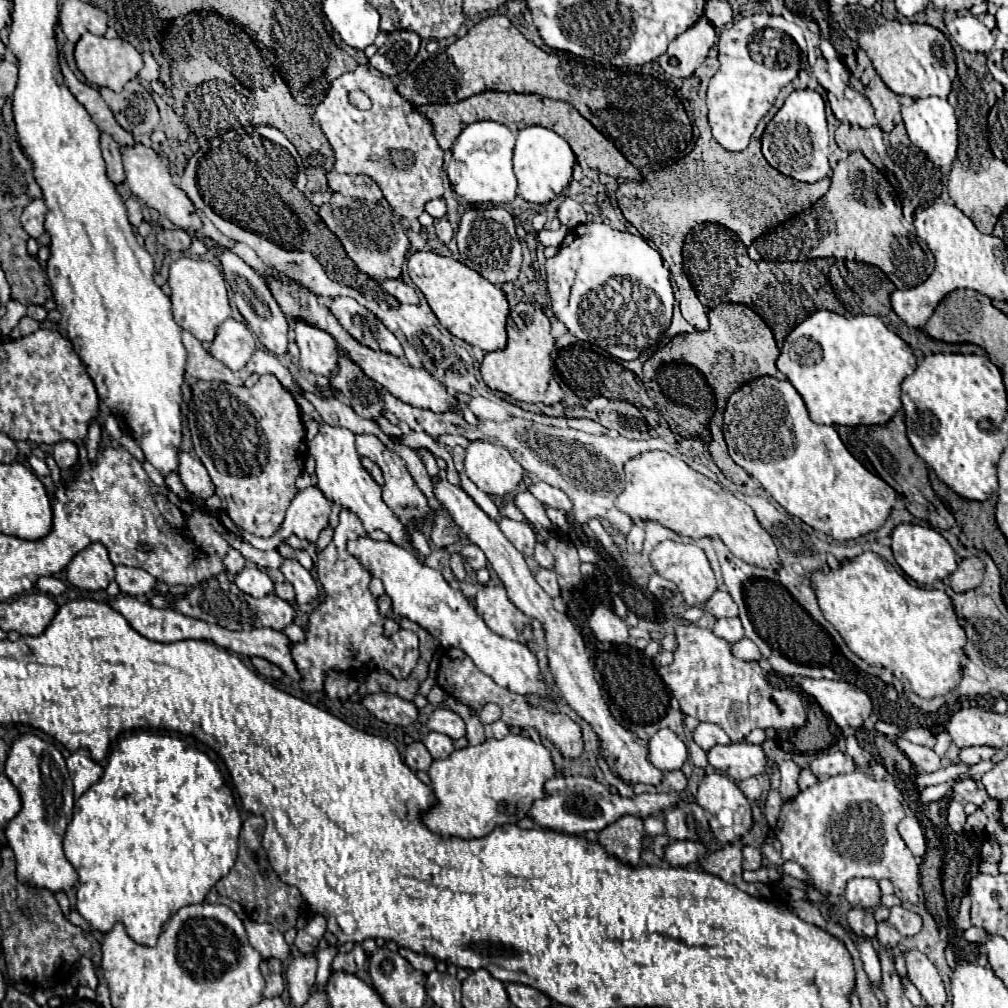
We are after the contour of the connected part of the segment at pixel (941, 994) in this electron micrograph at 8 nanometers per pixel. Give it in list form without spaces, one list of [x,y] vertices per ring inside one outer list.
[[[907,950],[905,952],[905,960],[907,960],[909,980],[923,994],[925,1002],[929,1006],[935,1006],[935,1004],[943,1006],[947,1002],[947,994],[945,994],[941,976],[937,974],[937,970],[929,962],[929,958],[923,952],[919,952],[919,950]]]

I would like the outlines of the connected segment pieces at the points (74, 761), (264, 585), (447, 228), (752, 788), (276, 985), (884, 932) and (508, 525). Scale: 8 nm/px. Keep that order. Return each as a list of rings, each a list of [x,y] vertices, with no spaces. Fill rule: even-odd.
[[[77,750],[75,754],[71,754],[67,758],[67,768],[69,768],[71,780],[75,786],[75,798],[87,792],[87,788],[93,786],[99,780],[99,776],[103,774],[103,768],[89,758],[87,750]]]
[[[245,568],[235,576],[235,584],[241,592],[253,596],[253,598],[263,598],[273,592],[273,582],[271,578],[261,572],[259,568]]]
[[[439,218],[439,220],[435,222],[435,232],[437,232],[437,238],[439,238],[443,244],[449,244],[451,238],[455,236],[455,232],[453,232],[453,228],[451,228],[451,224],[449,224],[447,218]]]
[[[753,776],[753,778],[747,778],[747,780],[743,780],[743,782],[739,782],[737,786],[739,786],[739,790],[741,790],[751,802],[761,796],[761,786],[759,786],[759,782],[757,782],[755,776]]]
[[[267,960],[261,962],[261,974],[263,974],[263,978],[265,978],[265,990],[263,990],[263,996],[265,996],[265,998],[277,998],[277,996],[281,996],[281,992],[285,990],[285,988],[283,988],[283,978],[269,972],[269,968],[267,968]]]
[[[879,922],[877,924],[877,940],[885,948],[891,948],[891,946],[897,946],[897,942],[901,940],[901,936],[899,936],[899,932],[889,922]]]
[[[503,518],[499,522],[501,532],[507,536],[507,540],[525,556],[525,558],[533,558],[533,550],[535,550],[535,532],[529,524],[525,522],[515,522],[509,518]]]

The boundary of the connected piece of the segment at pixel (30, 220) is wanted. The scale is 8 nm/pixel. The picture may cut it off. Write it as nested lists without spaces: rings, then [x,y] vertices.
[[[31,200],[29,206],[23,210],[21,214],[21,224],[25,228],[25,232],[31,238],[39,238],[45,230],[43,230],[43,222],[45,222],[45,212],[47,206],[43,200]]]

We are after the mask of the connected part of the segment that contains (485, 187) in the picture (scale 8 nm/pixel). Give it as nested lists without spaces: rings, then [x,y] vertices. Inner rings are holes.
[[[491,120],[469,124],[451,148],[453,158],[447,166],[447,174],[453,190],[469,204],[493,202],[495,206],[501,206],[511,202],[517,196],[517,178],[511,168],[513,146],[515,134],[507,126]]]

